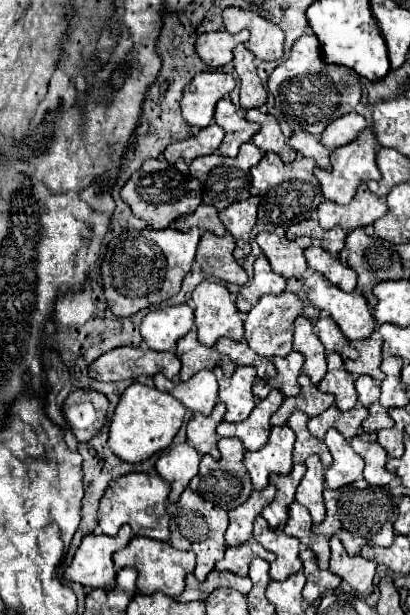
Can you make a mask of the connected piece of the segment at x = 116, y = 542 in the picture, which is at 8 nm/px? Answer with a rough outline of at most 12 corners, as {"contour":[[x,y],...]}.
{"contour":[[133,533],[85,535],[65,579],[85,587],[115,587],[113,553]]}

